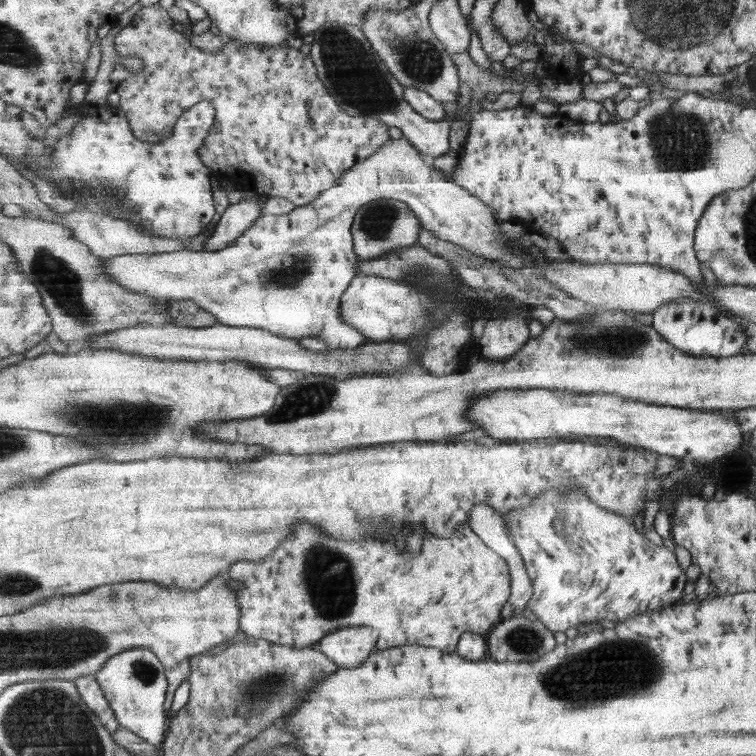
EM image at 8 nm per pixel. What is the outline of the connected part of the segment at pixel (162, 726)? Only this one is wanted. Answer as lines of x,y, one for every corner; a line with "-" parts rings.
139,647
112,656
96,674
121,726
144,738
149,747
163,743
169,729
171,714
167,702
170,682
166,669
166,665
151,649

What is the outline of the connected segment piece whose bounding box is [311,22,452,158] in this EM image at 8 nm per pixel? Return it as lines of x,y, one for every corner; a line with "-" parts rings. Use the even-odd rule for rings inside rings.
340,22
325,23
313,36
311,58
315,61
318,76
332,94
339,96
339,104
343,104
351,116
372,116
389,126
399,128
415,148
433,158
452,150
449,144
451,121
429,120
411,106
404,96
405,87
391,74
361,26

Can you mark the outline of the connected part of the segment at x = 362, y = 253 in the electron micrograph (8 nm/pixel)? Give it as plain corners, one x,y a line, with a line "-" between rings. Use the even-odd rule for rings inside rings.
382,198
365,206
354,220
354,249
361,259
374,259
385,253
415,245
420,240
422,221
402,200

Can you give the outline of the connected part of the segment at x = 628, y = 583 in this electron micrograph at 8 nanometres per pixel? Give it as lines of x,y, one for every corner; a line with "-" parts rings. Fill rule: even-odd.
570,488
570,490
566,490
566,492
559,492
558,490
541,492
539,498
536,498
531,506
527,508
516,508
508,514
507,530
509,530
512,541
515,546
517,546
517,550
523,555
525,567
535,587
534,595
529,601
527,610
531,610
541,622
544,622
548,628
551,629
551,632
567,632
569,628
573,628
581,624
581,622
598,622
599,620
607,619
617,623
634,614
659,610
686,599
686,597
681,596
683,596
683,592
685,592
687,580
690,579
687,578
685,570
679,566
675,552
669,550
669,548
665,548
665,546
655,545
649,538
645,538
645,534
643,535
643,533
638,532
637,528
635,528
633,523
631,523
626,516
609,512
602,506
595,504
582,488
-
559,517
566,522
566,532
564,532
564,534
559,534
558,528
556,528

